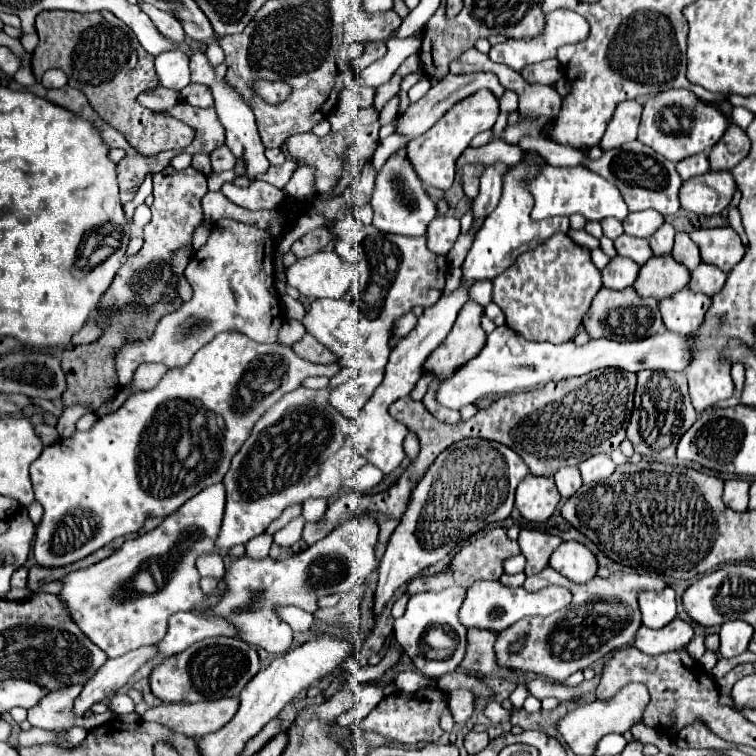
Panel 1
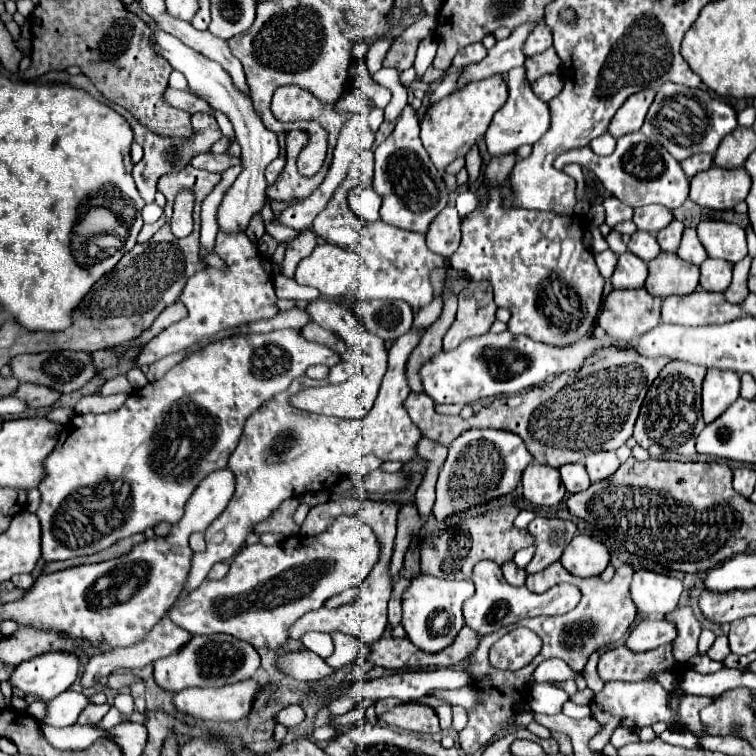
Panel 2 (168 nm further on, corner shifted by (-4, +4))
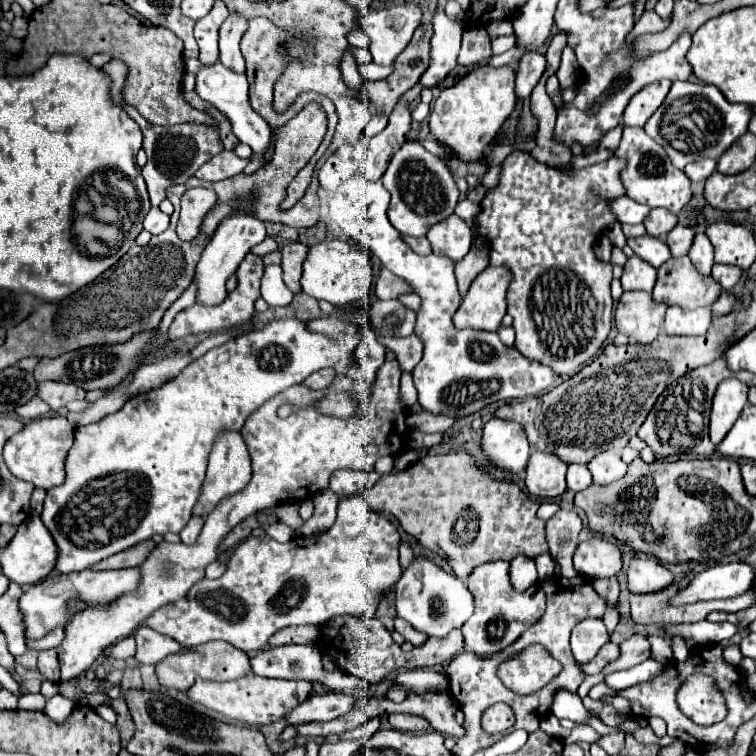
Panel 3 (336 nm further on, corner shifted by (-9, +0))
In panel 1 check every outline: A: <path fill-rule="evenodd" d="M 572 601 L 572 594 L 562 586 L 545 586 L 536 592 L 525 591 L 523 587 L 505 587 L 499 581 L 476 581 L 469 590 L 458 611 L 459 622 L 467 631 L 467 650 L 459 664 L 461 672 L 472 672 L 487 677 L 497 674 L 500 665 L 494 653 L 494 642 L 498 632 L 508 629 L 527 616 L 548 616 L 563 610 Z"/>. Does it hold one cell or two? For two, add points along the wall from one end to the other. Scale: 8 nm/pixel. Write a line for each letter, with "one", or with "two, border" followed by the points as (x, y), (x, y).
A: two, border (468, 628), (484, 628), (497, 632)

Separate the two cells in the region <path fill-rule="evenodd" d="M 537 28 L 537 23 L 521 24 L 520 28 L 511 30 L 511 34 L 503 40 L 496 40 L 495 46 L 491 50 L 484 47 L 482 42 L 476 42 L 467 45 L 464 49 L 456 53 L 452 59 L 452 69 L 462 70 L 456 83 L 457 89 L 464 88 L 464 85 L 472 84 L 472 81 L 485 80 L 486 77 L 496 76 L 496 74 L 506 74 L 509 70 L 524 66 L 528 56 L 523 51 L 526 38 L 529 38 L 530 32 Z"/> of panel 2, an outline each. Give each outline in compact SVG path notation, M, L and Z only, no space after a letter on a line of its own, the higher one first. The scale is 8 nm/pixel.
M537 23L521 24L520 28L511 30L511 34L503 40L496 40L495 46L488 50L486 56L478 63L465 66L456 83L457 89L472 81L485 80L496 74L506 74L509 70L524 66L528 56L523 51L526 38L537 28Z
M482 42L467 45L467 47L457 52L452 59L452 69L464 70L465 66L482 61L487 52L488 49L484 47Z

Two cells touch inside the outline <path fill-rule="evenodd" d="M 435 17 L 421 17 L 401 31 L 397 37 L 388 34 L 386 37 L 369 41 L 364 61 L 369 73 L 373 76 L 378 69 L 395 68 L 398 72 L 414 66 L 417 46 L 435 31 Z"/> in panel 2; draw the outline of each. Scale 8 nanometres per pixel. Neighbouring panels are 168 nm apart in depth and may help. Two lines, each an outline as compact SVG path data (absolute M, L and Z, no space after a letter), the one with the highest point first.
M425 15L401 31L397 37L395 36L394 43L391 44L389 52L386 53L382 63L383 68L395 68L398 72L402 72L413 67L417 46L427 35L431 35L435 31L435 25L438 25L435 23L435 17Z
M388 34L386 37L369 41L368 51L364 61L366 62L369 73L373 76L378 69L383 68L383 60L386 53L389 52L391 44L394 43L395 37Z

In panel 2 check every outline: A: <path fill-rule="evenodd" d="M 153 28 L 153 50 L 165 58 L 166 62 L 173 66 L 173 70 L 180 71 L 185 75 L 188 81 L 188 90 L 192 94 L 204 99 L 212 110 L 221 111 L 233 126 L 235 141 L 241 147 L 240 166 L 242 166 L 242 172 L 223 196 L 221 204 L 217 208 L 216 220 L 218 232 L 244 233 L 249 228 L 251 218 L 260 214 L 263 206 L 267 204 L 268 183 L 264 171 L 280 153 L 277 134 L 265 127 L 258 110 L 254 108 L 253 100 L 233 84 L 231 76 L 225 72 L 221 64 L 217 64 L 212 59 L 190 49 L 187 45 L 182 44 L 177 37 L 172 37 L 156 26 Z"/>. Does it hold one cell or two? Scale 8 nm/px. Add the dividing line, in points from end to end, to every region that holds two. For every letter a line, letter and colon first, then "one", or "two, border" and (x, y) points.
A: one

